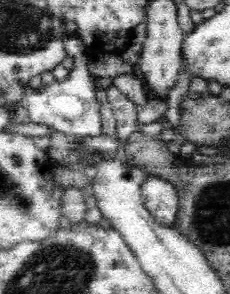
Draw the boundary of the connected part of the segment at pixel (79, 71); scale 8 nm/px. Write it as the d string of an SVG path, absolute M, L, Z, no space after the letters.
M63 23L63 41L67 49L67 56L73 58L74 67L63 82L52 82L50 85L42 85L34 90L28 87L28 96L23 106L28 112L31 122L48 125L58 132L64 133L74 142L76 139L84 139L86 136L104 136L104 126L100 113L100 104L97 102L94 78L90 75L87 61L89 54L82 39L73 33L67 33Z

